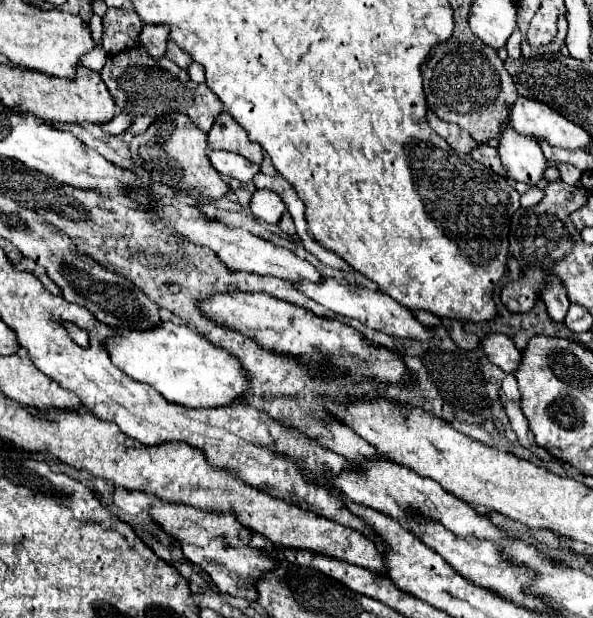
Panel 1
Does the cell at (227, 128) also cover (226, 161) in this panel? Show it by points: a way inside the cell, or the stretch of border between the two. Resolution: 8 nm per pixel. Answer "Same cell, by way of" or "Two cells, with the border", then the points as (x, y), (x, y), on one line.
Two cells, with the border (208, 151), (226, 150), (227, 152), (236, 152), (237, 154), (240, 154), (241, 156), (247, 158), (247, 160), (250, 160), (251, 162), (260, 165)

